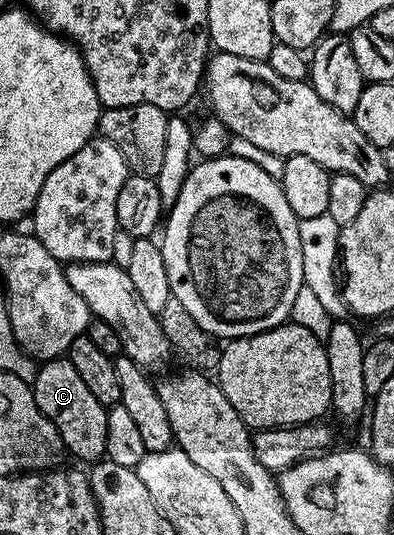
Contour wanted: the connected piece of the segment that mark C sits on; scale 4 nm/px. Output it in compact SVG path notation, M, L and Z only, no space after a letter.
M60 356L44 361L36 369L33 383L37 408L57 428L68 455L76 454L84 458L87 464L102 459L107 452L107 412L108 407L102 406L89 392L87 385L77 376L77 368L66 357Z

